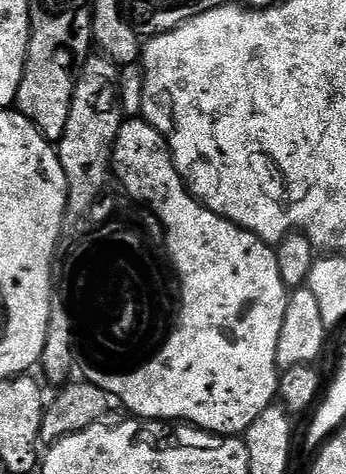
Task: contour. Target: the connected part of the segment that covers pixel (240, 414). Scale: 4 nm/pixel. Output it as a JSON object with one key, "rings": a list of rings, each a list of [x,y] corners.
{"rings":[[[140,117],[126,118],[121,124],[117,140],[113,142],[113,148],[117,151],[117,171],[122,171],[125,187],[129,187],[129,191],[133,191],[133,195],[141,195],[141,199],[145,199],[145,203],[153,203],[153,207],[157,207],[157,211],[161,211],[161,219],[165,219],[165,227],[169,227],[169,247],[173,247],[173,259],[177,259],[177,267],[181,267],[181,276],[187,285],[187,306],[184,307],[181,314],[179,337],[174,337],[173,343],[169,343],[169,347],[165,349],[165,355],[159,356],[157,363],[145,367],[145,371],[141,371],[141,375],[133,375],[133,379],[101,379],[101,383],[105,383],[105,394],[116,402],[118,399],[131,414],[138,415],[138,417],[133,416],[138,420],[182,419],[183,422],[190,423],[191,426],[198,427],[201,431],[210,431],[213,435],[221,435],[217,437],[244,436],[247,428],[255,421],[255,417],[259,417],[259,413],[263,413],[268,407],[274,406],[277,399],[279,368],[275,349],[279,345],[279,329],[283,329],[283,313],[287,313],[290,292],[283,285],[283,277],[279,277],[279,261],[276,250],[270,244],[264,243],[257,235],[235,226],[230,219],[224,219],[214,211],[208,211],[207,208],[202,207],[189,194],[185,184],[181,182],[179,173],[173,164],[173,154],[169,151],[169,144],[144,119]]]}

